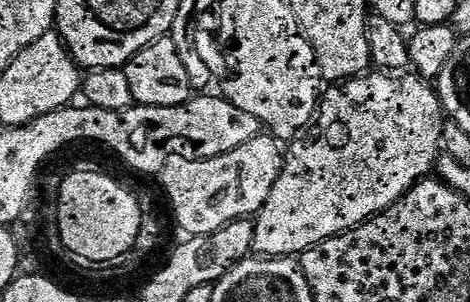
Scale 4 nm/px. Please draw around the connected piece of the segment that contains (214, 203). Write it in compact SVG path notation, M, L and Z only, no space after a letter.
M262 132L259 133L254 138L240 144L239 147L232 148L230 152L224 152L220 156L215 158L205 158L199 162L189 162L183 158L167 158L166 165L162 167L160 171L160 179L162 178L162 186L166 189L166 198L170 201L170 206L174 209L174 218L178 221L178 226L182 230L187 230L185 233L190 236L197 236L200 234L214 234L217 230L225 230L227 224L230 222L236 222L245 219L247 216L257 215L258 211L262 209L262 206L268 200L268 196L276 180L278 179L278 173L282 169L282 163L284 161L283 155L280 153L278 155L279 143L275 141L269 133Z

